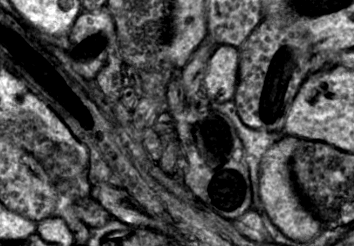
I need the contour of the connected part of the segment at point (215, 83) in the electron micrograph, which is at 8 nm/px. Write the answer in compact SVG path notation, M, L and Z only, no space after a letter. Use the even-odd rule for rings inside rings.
M218 45L212 54L204 78L204 88L211 101L232 100L238 82L239 51L231 45Z

